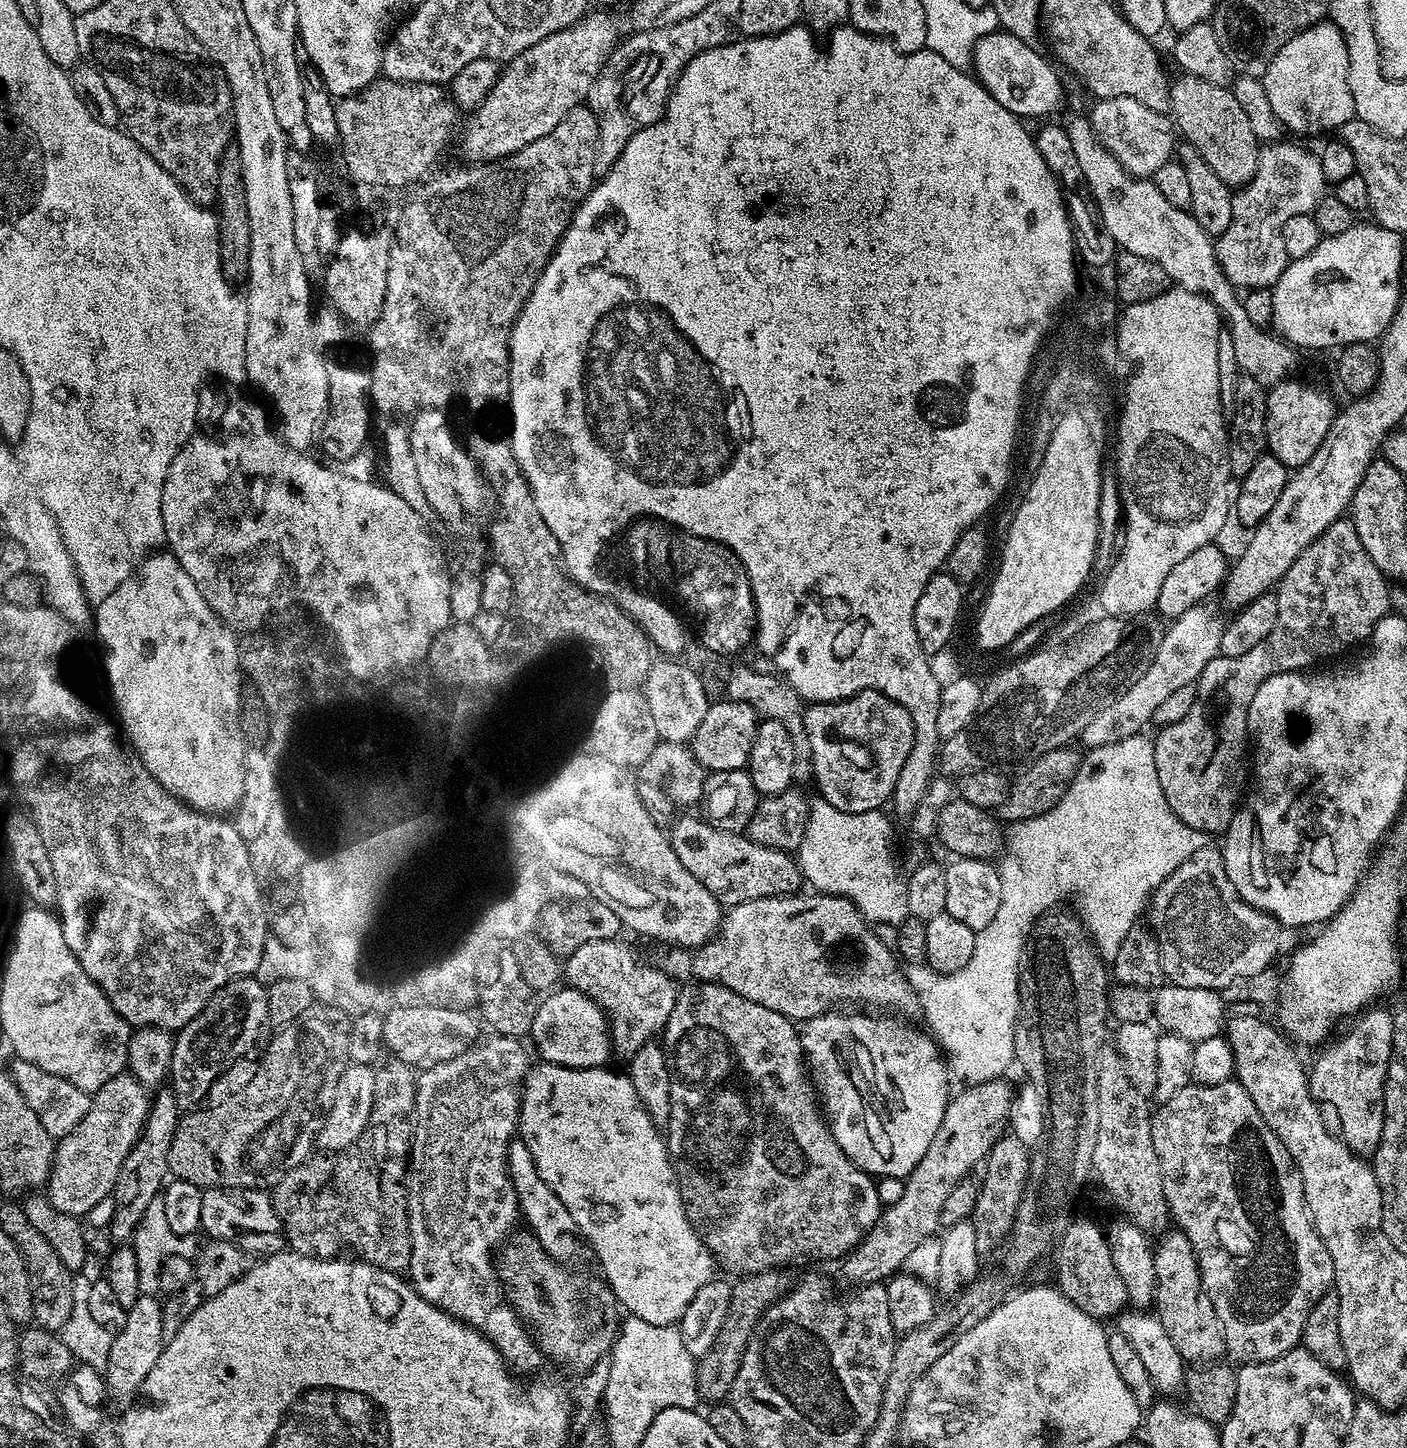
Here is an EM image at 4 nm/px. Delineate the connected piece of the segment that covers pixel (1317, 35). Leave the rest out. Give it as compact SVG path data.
M1332 22L1314 24L1282 46L1261 80L1283 127L1300 134L1314 134L1322 129L1339 129L1355 117L1348 82L1349 47L1340 28Z

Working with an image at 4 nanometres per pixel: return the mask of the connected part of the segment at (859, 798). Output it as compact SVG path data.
M867 688L861 692L855 692L852 696L847 696L844 700L833 700L831 702L812 702L804 710L804 728L809 736L809 744L813 750L813 774L814 784L820 787L819 795L830 805L837 807L840 811L846 811L850 814L862 814L863 812L883 809L893 799L895 783L898 782L898 776L902 771L903 763L907 761L907 755L914 751L916 744L916 727L912 724L912 713L908 712L898 702L894 702L886 694L882 694L873 688Z

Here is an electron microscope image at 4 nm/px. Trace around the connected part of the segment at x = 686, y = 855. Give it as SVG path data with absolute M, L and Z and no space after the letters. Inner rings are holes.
M681 815L672 826L672 849L690 874L694 874L722 906L771 896L790 896L801 891L800 865L789 853L755 844L747 835L716 828L707 819L697 816Z

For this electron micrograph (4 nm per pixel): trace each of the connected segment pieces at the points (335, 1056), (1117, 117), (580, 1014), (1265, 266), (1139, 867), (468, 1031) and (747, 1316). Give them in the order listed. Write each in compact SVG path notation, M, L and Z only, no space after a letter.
M313 1002L310 1010L306 1010L292 1024L288 1024L275 1033L276 1037L268 1044L268 1049L264 1052L264 1057L260 1060L260 1069L253 1074L248 1080L248 1085L241 1092L236 1092L233 1096L225 1098L221 1104L216 1104L213 1108L209 1106L201 1107L199 1110L189 1111L187 1114L181 1115L173 1141L170 1142L169 1150L169 1173L177 1180L186 1180L194 1182L201 1190L205 1188L247 1188L249 1190L268 1190L277 1184L286 1173L294 1170L305 1160L313 1155L312 1144L317 1143L320 1135L320 1126L324 1119L328 1117L328 1112L332 1108L332 1101L338 1095L340 1087L340 1079L342 1074L350 1066L350 1049L352 1034L353 1017L346 1015L342 1009L336 1007L335 1003L320 1004Z
M1125 96L1097 99L1095 103L1092 112L1090 111L1090 119L1096 137L1133 176L1151 178L1158 166L1173 159L1178 148L1178 132L1173 121L1164 112L1150 110L1150 106L1142 106L1142 102Z
M571 986L561 987L539 1001L530 1040L536 1043L540 1051L539 1059L545 1064L567 1068L602 1068L609 1063L610 1036L606 1031L604 1010L589 996Z
M1236 193L1231 200L1230 225L1213 243L1216 262L1227 279L1237 287L1273 287L1290 262L1285 243L1280 238L1284 224L1276 224L1276 228L1272 228L1272 220L1260 220L1260 208L1236 208L1234 200L1240 200Z
M1151 735L1131 736L1122 742L1114 742L1110 746L1093 748L1087 755L1081 759L1078 770L1074 774L1068 789L1064 792L1064 797L1055 806L1029 820L1017 820L1009 827L1012 828L1009 832L1007 829L1002 840L1002 851L998 856L1000 881L1002 882L1002 902L998 906L998 914L994 914L994 922L990 922L990 926L986 926L974 942L974 954L970 958L970 962L966 962L966 966L962 966L962 970L958 970L954 974L940 976L938 980L940 984L920 984L917 988L914 988L914 996L916 992L916 1000L920 1003L921 1010L924 1011L925 1022L928 1023L926 1025L927 1031L934 1037L937 1045L947 1053L947 1067L955 1079L957 1076L961 1080L959 1082L961 1085L967 1086L999 1080L1005 1075L1004 1071L1008 1067L1013 1067L1016 1059L1016 1051L1014 1050L1016 1018L1020 1015L1020 960L1024 957L1024 946L1028 942L1028 937L1041 916L1045 915L1049 910L1055 909L1052 907L1055 904L1062 903L1063 900L1084 900L1082 923L1091 943L1096 951L1100 953L1101 960L1112 962L1118 954L1119 946L1124 942L1130 930L1137 927L1139 920L1136 919L1139 916L1141 919L1154 889L1163 880L1167 880L1170 874L1174 874L1174 870L1178 870L1178 866L1182 866L1182 862L1186 862L1186 858L1190 858L1190 854L1194 854L1194 850L1209 847L1209 833L1199 832L1190 826L1186 826L1178 818L1178 814L1174 814L1174 810L1170 810L1170 806L1166 802L1166 794L1162 794L1162 782L1158 782L1158 770L1154 766L1154 740Z
M437 1006L417 1008L393 1007L384 1016L384 1046L395 1059L413 1066L431 1066L461 1056L479 1034L481 1025L471 1011L444 1009Z
M775 1269L753 1272L748 1274L748 1282L740 1278L733 1283L730 1306L727 1308L718 1337L710 1351L699 1357L696 1364L696 1388L701 1401L706 1400L708 1404L721 1403L731 1395L734 1378L737 1377L741 1366L741 1358L750 1346L759 1327L761 1315L766 1309L764 1298L772 1304L781 1295L780 1275Z

